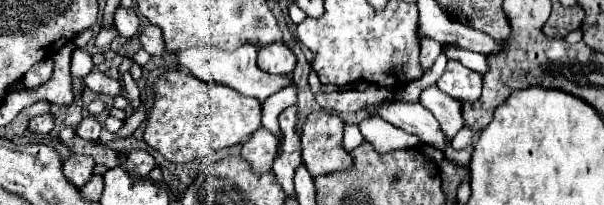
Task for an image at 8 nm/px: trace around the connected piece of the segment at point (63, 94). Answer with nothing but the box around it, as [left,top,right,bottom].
[22,43,76,105]

